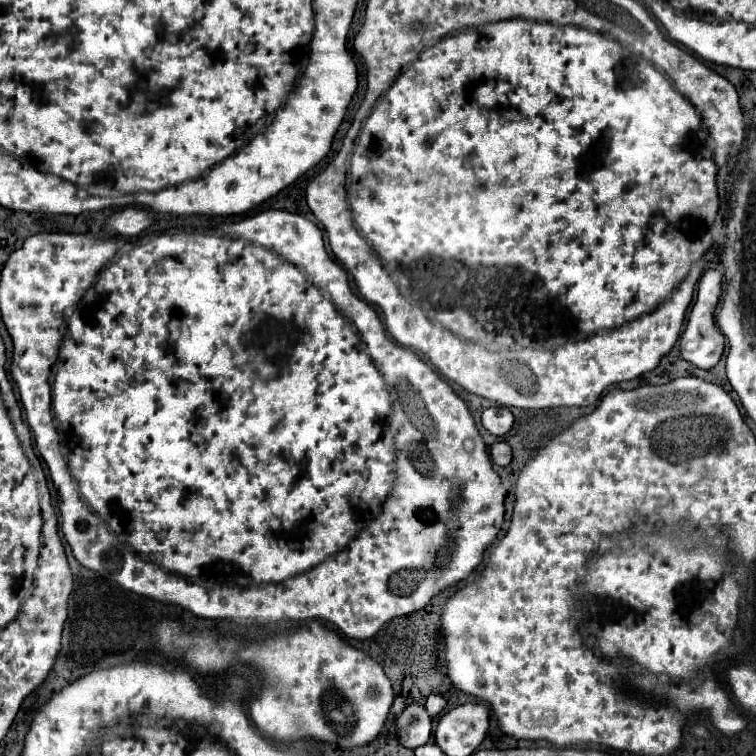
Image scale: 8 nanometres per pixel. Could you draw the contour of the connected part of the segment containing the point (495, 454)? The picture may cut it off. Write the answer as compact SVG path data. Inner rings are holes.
M497 442L497 444L493 444L493 446L491 446L491 458L493 458L493 462L495 462L497 466L507 466L507 464L511 464L511 458L513 458L511 446L509 446L507 442Z

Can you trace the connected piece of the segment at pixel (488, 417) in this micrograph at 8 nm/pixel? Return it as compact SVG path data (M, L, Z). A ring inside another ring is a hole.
M495 406L483 410L481 422L487 428L487 432L491 432L493 436L505 436L513 426L513 414L509 412L509 408Z

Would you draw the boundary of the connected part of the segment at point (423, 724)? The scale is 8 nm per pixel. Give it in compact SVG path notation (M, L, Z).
M409 704L395 718L397 738L405 748L419 748L429 742L431 736L431 716L425 712L421 704Z

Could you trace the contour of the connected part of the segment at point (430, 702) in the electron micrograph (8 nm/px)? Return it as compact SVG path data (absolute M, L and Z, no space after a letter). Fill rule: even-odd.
M429 694L427 696L427 702L425 702L425 708L427 708L427 712L431 714L431 716L437 716L443 708L445 708L445 698L441 696L441 694Z

